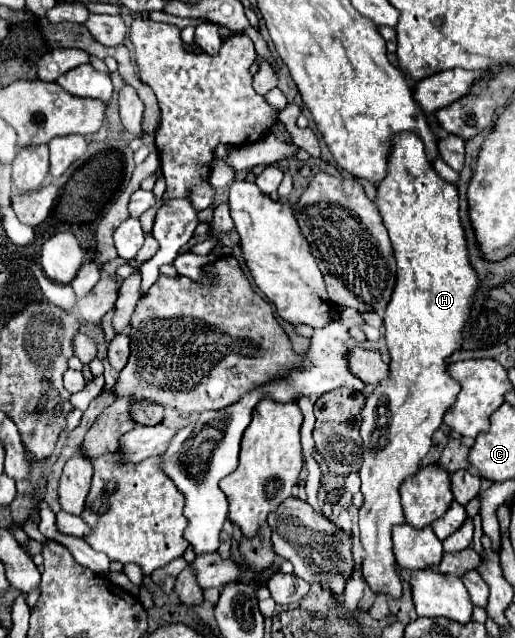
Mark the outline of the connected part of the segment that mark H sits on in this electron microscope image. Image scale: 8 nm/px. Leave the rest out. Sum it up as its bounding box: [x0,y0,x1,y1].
[359,132,477,598]

